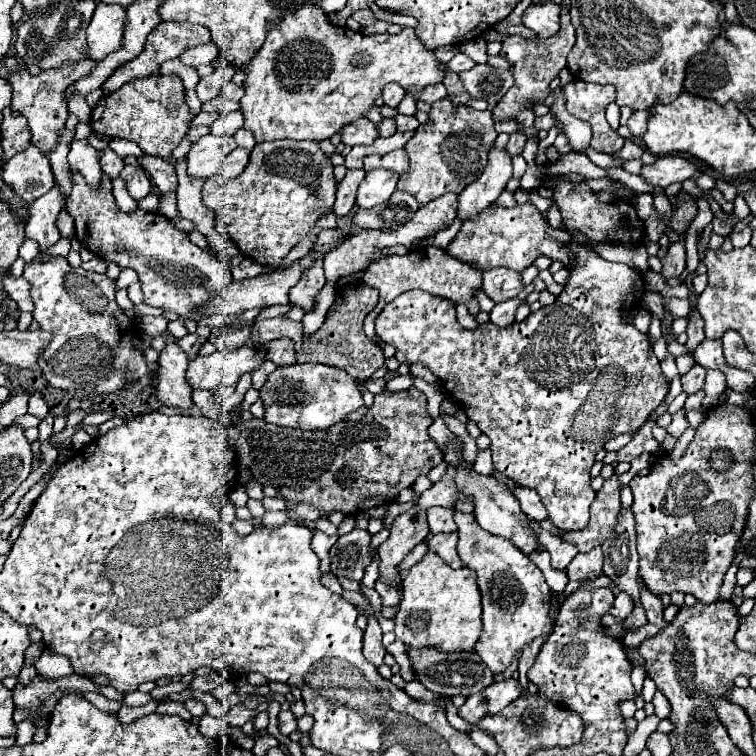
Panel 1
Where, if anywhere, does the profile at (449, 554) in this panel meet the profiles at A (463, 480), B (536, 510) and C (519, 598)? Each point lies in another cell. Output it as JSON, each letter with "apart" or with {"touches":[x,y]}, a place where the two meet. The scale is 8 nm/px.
{"A":"apart","B":"apart","C":{"touches":[456,549]}}

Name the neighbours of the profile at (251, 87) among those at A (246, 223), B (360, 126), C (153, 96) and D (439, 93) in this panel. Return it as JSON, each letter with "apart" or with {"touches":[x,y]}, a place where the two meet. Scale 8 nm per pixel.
{"A":{"touches":[288,138]},"B":{"touches":[351,123]},"C":"apart","D":{"touches":[432,84]}}

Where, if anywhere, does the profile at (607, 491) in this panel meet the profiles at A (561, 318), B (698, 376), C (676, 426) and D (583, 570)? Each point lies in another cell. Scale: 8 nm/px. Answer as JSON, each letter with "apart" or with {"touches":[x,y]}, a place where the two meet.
{"A":{"touches":[588,520]},"B":"apart","C":"apart","D":{"touches":[590,550]}}

